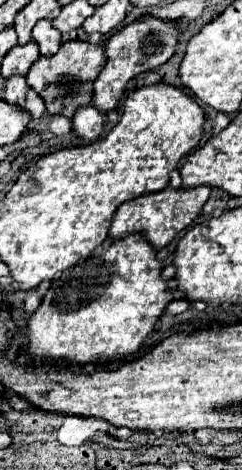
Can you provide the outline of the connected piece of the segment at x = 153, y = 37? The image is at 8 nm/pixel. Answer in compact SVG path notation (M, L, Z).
M146 16L142 20L134 20L134 22L126 24L122 30L118 30L114 36L110 36L104 44L106 56L108 56L104 72L100 72L100 76L94 82L94 106L100 112L114 110L118 100L124 94L128 80L132 80L134 76L138 76L142 72L148 72L148 70L154 70L154 68L166 64L174 56L180 34L182 32L174 20Z

